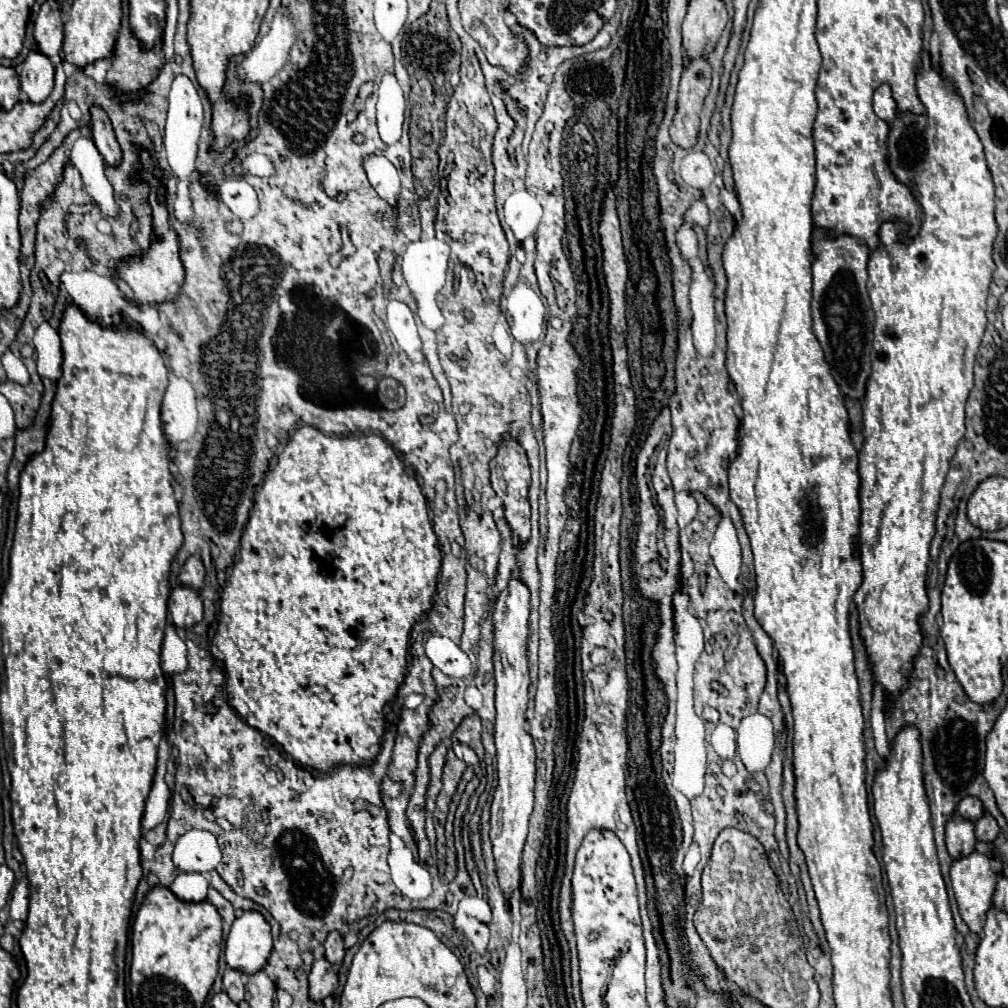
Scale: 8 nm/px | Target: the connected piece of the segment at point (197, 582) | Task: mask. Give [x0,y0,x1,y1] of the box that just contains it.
[179,556,205,590]

